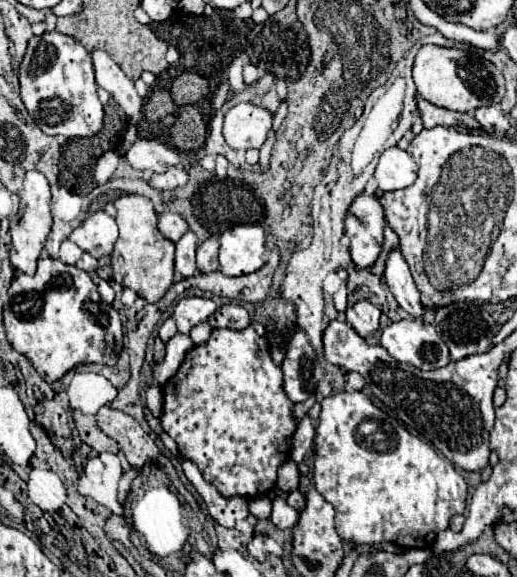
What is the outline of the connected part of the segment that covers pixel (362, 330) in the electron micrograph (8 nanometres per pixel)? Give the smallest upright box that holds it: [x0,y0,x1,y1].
[347,300,379,338]

